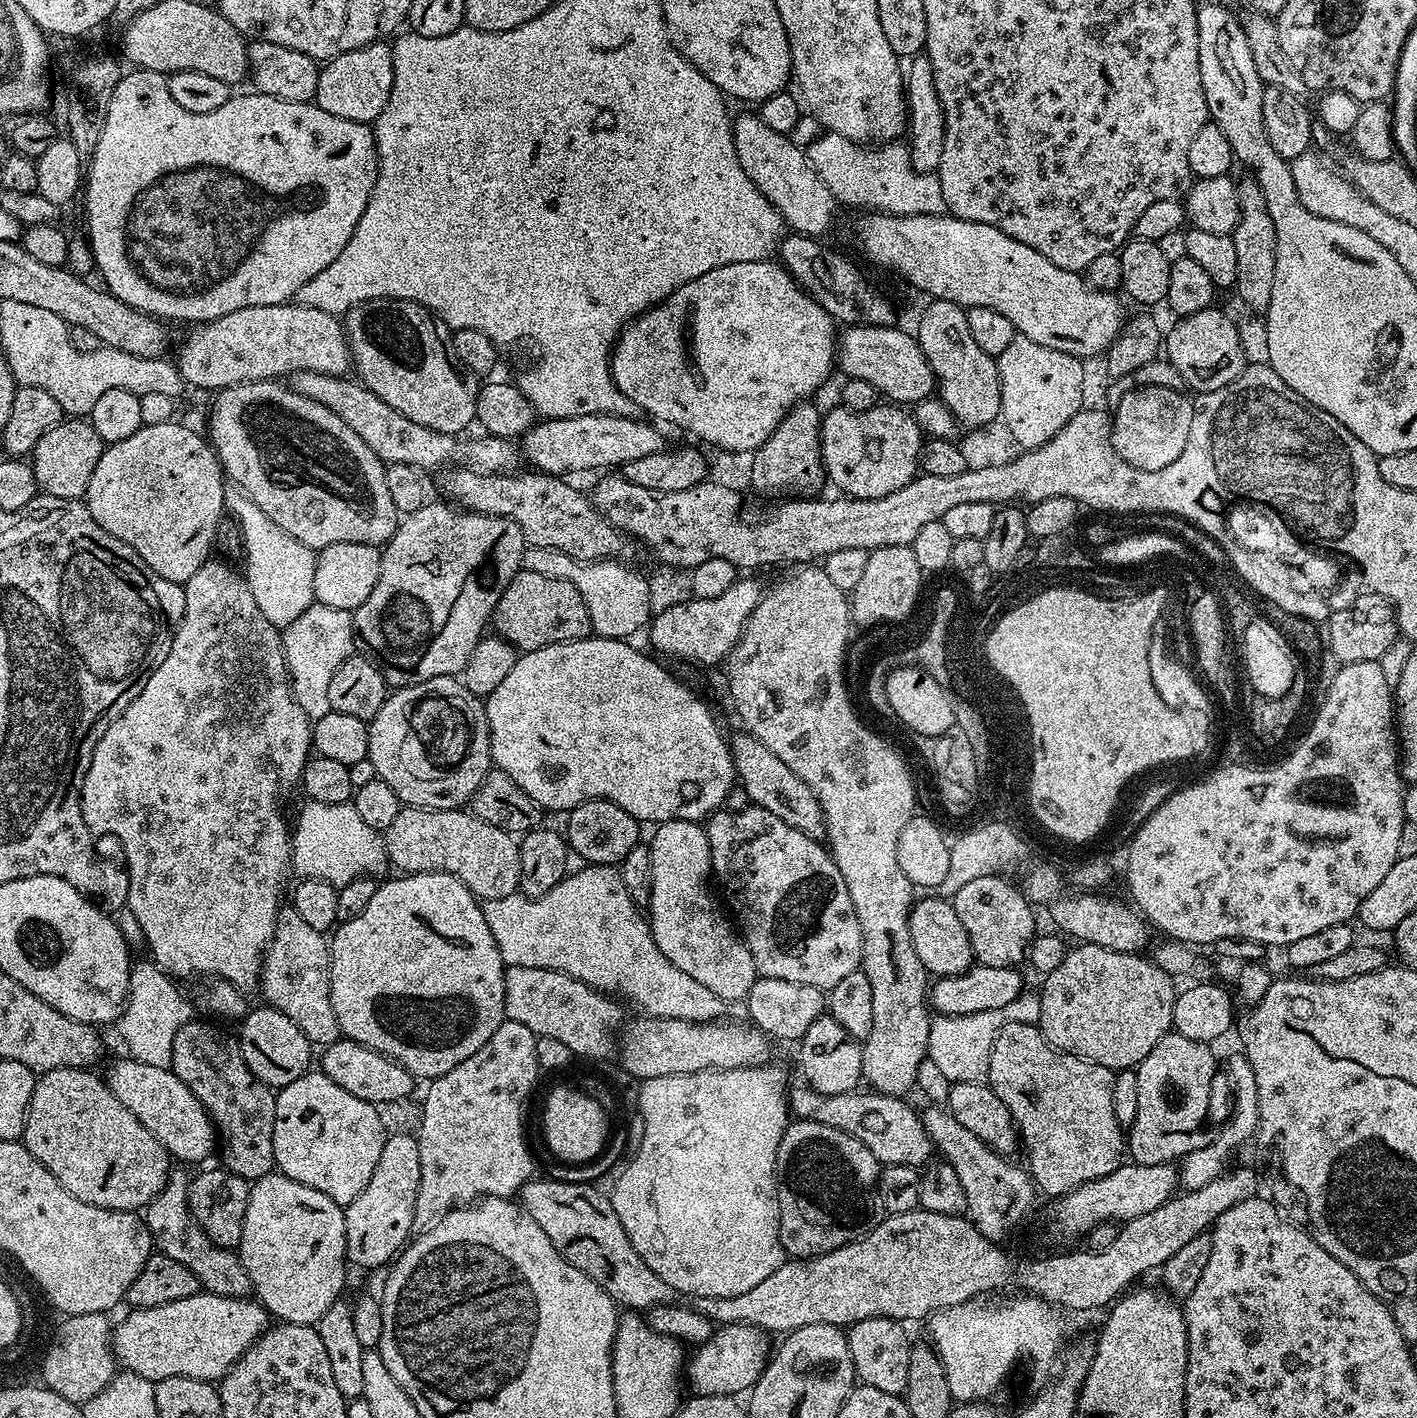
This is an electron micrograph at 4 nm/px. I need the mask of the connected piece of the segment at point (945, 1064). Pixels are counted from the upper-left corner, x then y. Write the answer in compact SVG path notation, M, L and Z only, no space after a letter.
M1031 990L1021 992L1018 998L1014 998L1014 1002L1010 1002L1010 1006L1002 1006L1002 1010L982 1010L978 1014L966 1014L965 1016L937 1015L930 1026L927 1059L932 1060L934 1066L938 1066L938 1070L942 1070L942 1074L946 1074L946 1078L952 1081L953 1084L961 1084L962 1082L987 1084L988 1071L990 1070L990 1054L992 1053L994 1042L1002 1029L1008 1024L1039 1025L1039 1023L1040 997L1035 991L1031 992Z

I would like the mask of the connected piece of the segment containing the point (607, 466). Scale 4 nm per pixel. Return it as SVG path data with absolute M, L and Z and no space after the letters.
M586 414L585 416L567 416L561 420L550 420L547 418L541 419L539 422L533 423L532 427L524 433L522 439L519 441L518 448L522 453L525 461L529 460L531 467L538 472L546 472L550 476L558 476L561 478L567 477L567 472L592 472L595 468L604 468L600 470L616 470L621 466L634 462L638 458L646 458L646 454L654 454L661 451L665 447L666 441L660 437L660 432L656 428L651 428L648 424L639 424L636 418L632 416L602 416L600 414Z

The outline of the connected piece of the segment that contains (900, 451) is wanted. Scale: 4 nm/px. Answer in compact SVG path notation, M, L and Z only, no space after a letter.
M888 402L877 403L876 407L861 412L835 407L822 416L821 458L827 479L833 480L845 497L857 500L882 498L894 494L894 490L902 490L902 486L916 479L922 433L911 411Z

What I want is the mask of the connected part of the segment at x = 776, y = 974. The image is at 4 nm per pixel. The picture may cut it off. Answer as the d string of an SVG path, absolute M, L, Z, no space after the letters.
M755 806L747 807L741 812L717 810L707 817L706 831L710 842L710 858L715 883L720 883L720 888L724 891L725 898L728 899L727 907L730 912L730 907L732 907L731 915L738 925L738 931L745 946L754 958L754 966L759 975L766 978L783 978L786 982L802 982L806 986L831 990L834 986L838 986L838 982L842 982L842 978L846 978L846 974L854 974L858 971L862 958L862 930L858 926L858 914L854 914L854 902L850 902L850 890L846 890L846 882L838 866L832 861L831 852L821 841L802 834L802 830L794 830L794 826L786 826L786 822L782 822L778 814L770 814L770 810Z

